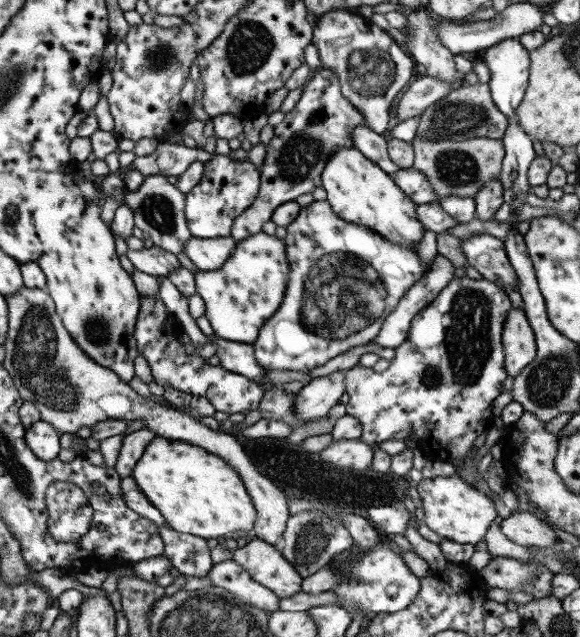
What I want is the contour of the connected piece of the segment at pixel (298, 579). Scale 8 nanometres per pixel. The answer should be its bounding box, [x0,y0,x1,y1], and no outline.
[233,537,303,598]

